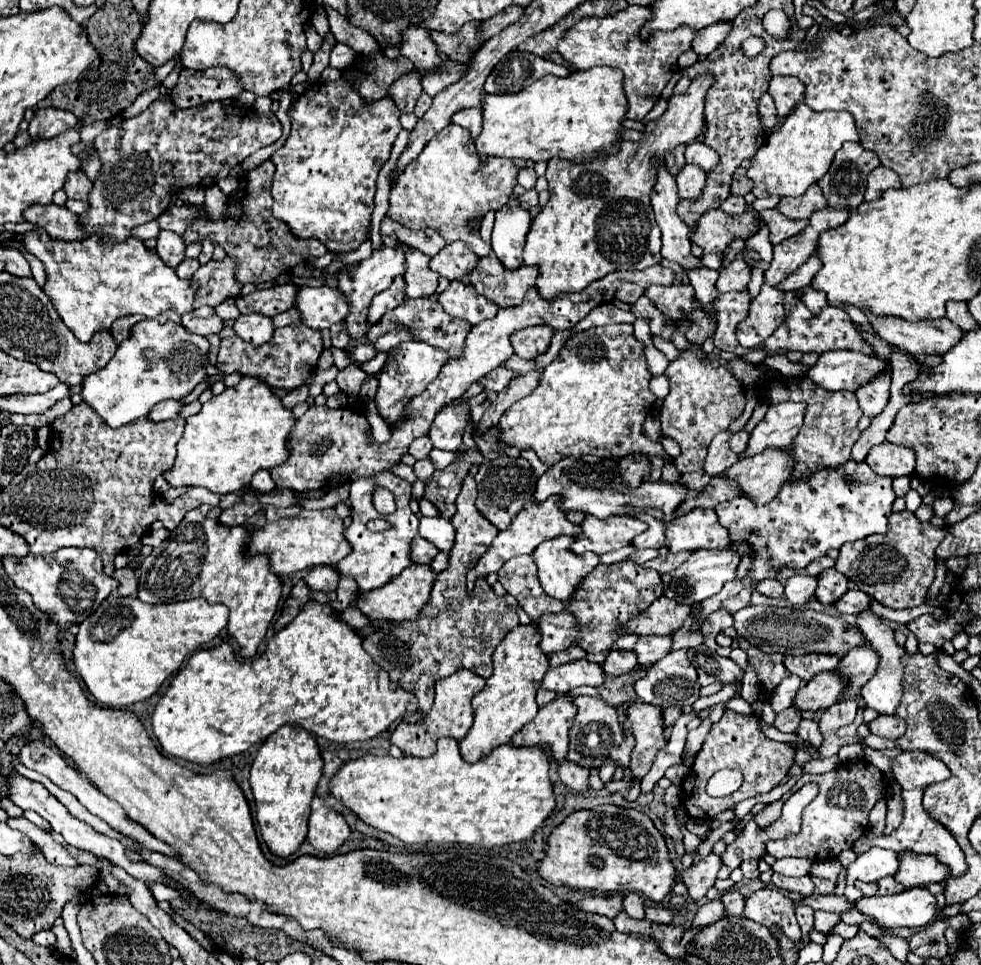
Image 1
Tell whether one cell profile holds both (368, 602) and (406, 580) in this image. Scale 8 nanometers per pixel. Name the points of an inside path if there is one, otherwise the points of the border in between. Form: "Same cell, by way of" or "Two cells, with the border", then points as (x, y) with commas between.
Same cell, by way of (391, 597)

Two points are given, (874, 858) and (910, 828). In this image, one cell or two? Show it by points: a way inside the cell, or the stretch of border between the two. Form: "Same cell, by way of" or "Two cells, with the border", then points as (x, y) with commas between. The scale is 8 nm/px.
Two cells, with the border (858, 857), (873, 847), (890, 849), (899, 854)

